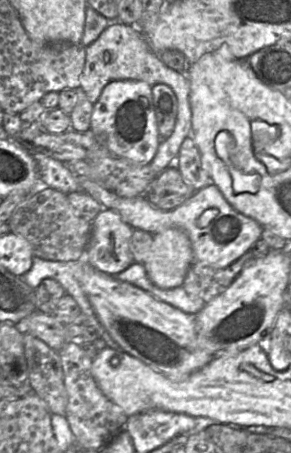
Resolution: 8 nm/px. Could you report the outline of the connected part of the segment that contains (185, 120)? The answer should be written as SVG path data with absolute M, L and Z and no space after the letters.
M116 24L105 29L99 38L85 48L86 61L83 73L80 77L80 88L86 94L88 100L94 104L99 99L103 88L112 81L134 80L143 81L151 86L159 83L168 85L174 91L178 109L177 119L172 134L162 140L156 151L150 168L154 176L158 176L168 168L173 157L178 155L183 140L192 135L192 112L190 106L190 82L188 76L167 67L152 51L142 31L136 26Z

